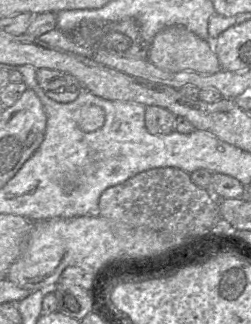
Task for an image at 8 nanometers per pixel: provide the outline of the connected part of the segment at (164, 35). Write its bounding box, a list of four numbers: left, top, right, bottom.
[148,26,222,74]

